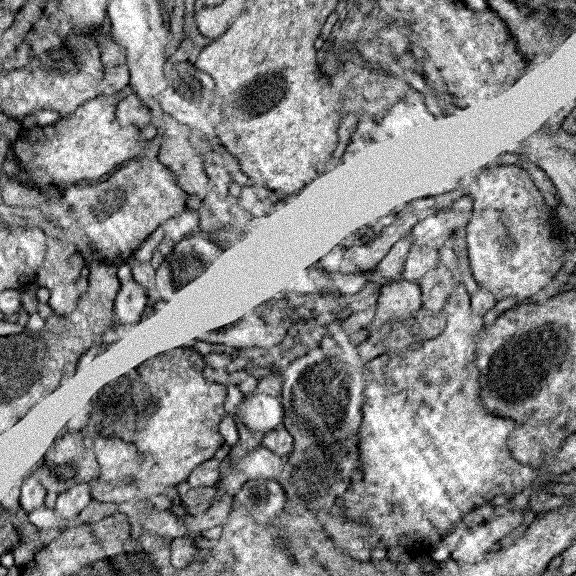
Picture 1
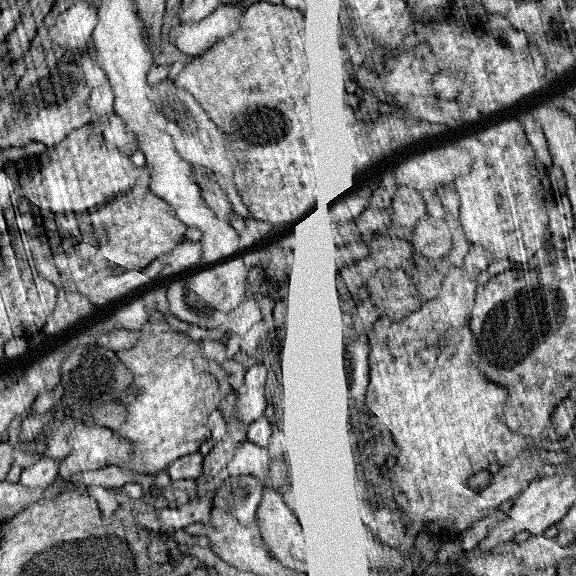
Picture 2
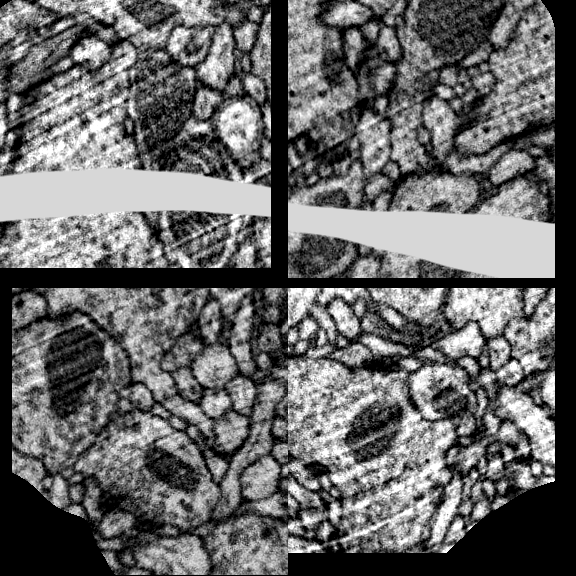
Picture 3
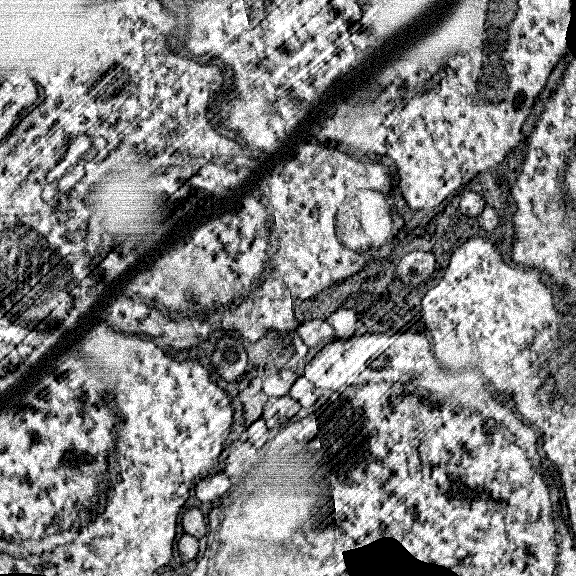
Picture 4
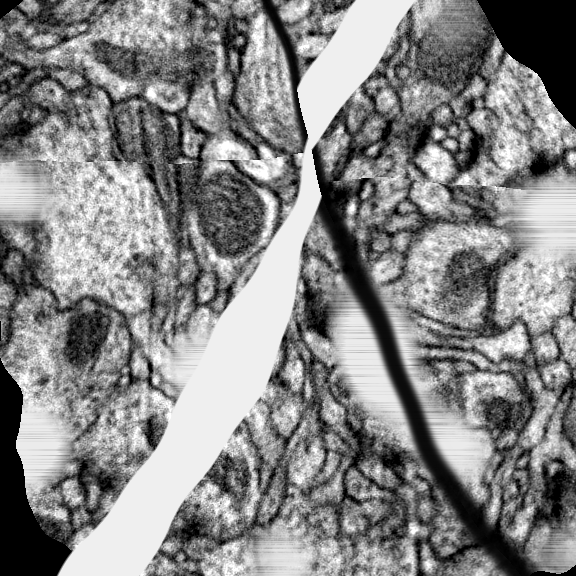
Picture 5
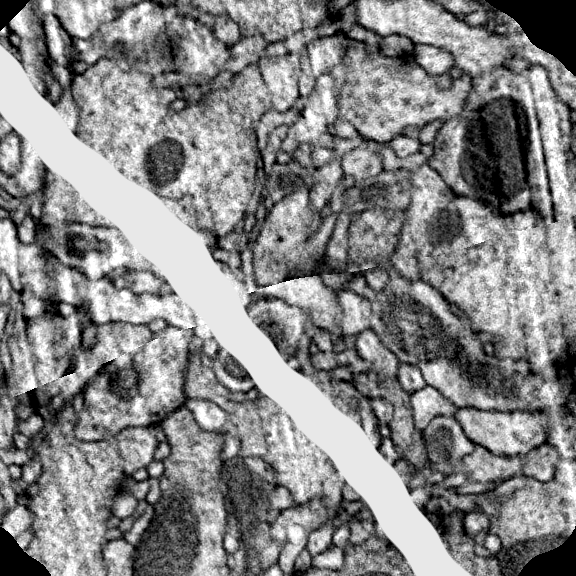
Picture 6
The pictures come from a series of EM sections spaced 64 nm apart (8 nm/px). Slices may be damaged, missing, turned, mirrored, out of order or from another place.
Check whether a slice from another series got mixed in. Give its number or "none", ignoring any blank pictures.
4

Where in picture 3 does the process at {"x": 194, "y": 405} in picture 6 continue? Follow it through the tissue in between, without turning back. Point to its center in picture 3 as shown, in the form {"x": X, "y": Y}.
{"x": 372, "y": 132}

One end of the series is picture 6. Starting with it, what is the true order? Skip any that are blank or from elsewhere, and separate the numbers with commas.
6, 2, 1, 3, 5

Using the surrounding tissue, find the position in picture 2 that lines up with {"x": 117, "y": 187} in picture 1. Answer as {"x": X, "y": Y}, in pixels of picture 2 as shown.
{"x": 105, "y": 220}

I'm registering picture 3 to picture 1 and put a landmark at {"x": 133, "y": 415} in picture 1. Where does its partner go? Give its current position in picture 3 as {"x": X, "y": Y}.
{"x": 340, "y": 55}

